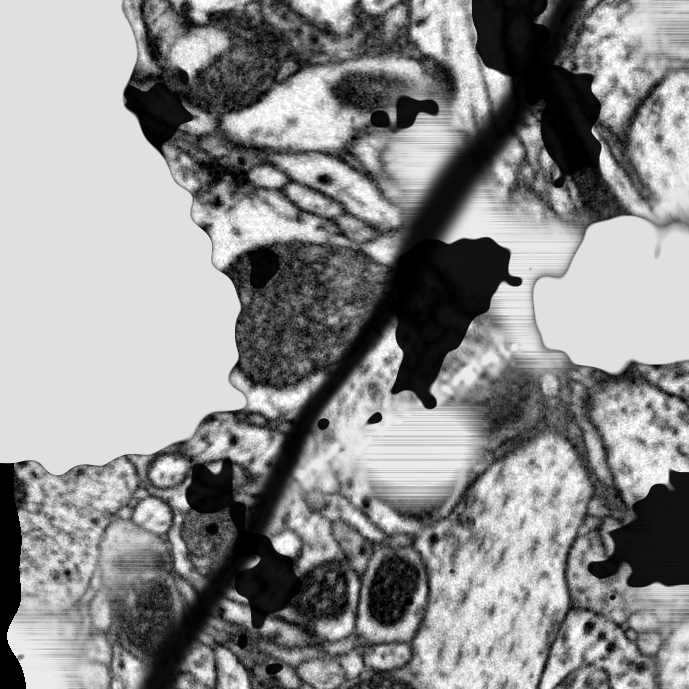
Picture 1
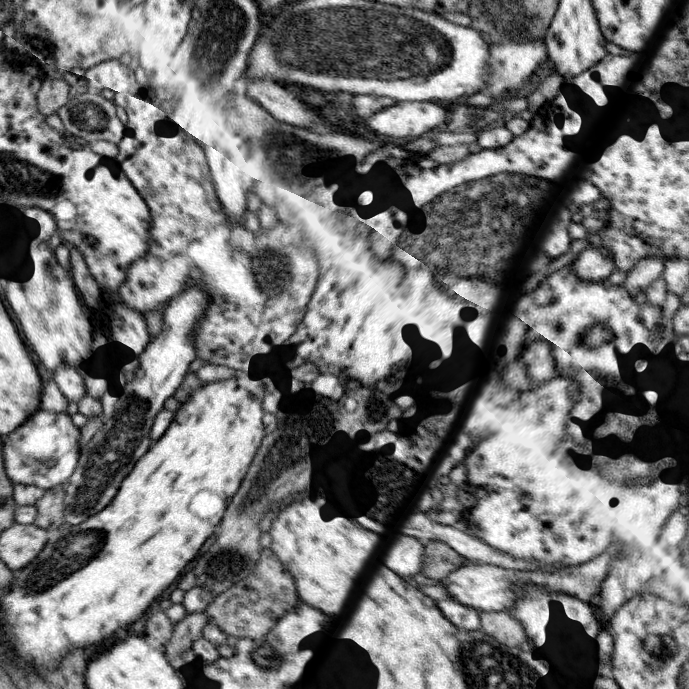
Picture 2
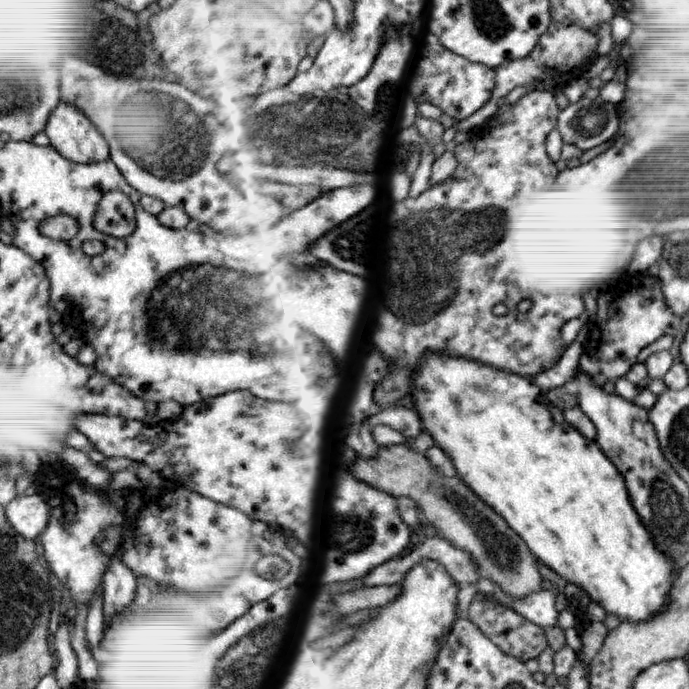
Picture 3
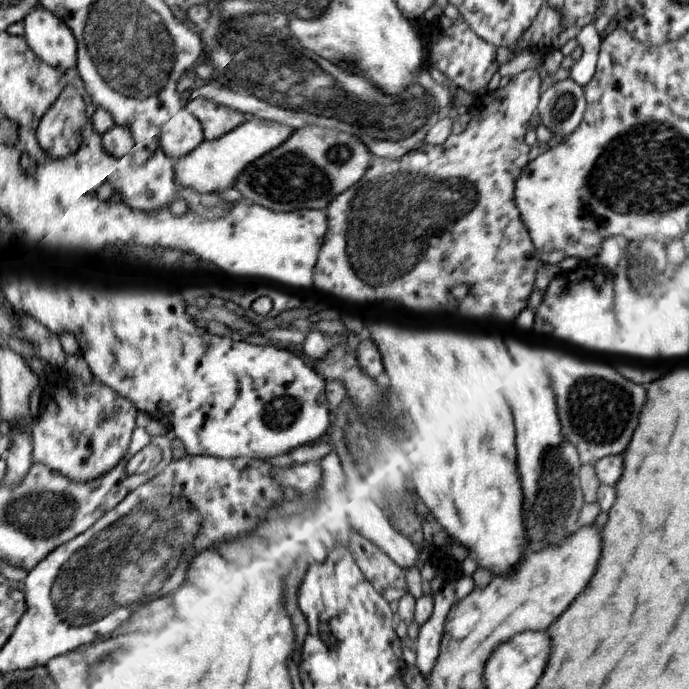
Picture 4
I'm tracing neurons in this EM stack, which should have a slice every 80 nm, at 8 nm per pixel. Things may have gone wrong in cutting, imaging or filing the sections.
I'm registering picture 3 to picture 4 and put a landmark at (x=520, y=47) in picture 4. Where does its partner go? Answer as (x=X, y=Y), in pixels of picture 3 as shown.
(x=524, y=72)

